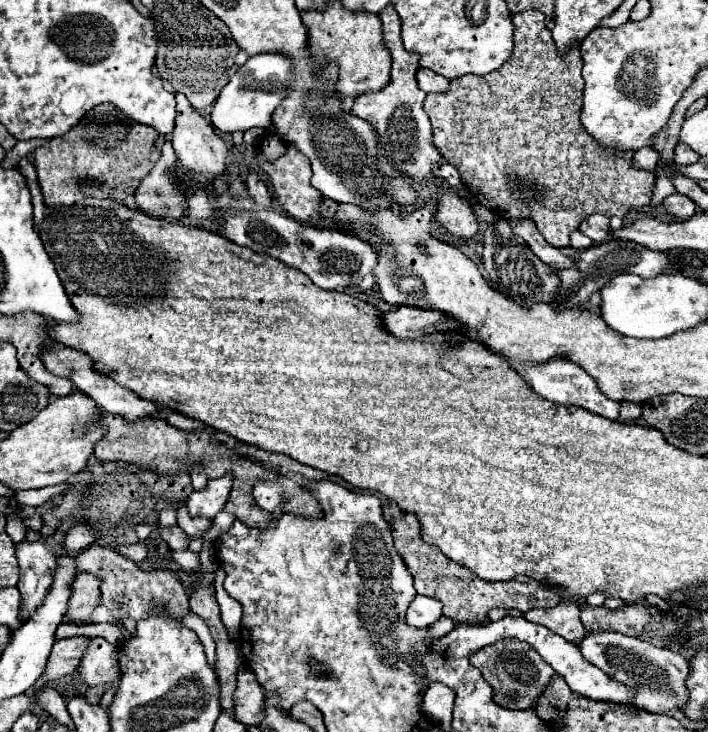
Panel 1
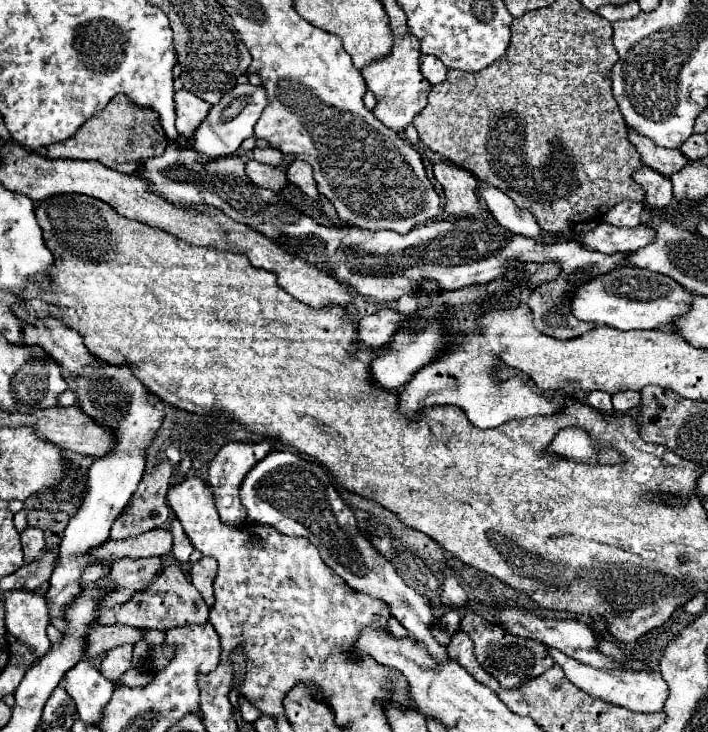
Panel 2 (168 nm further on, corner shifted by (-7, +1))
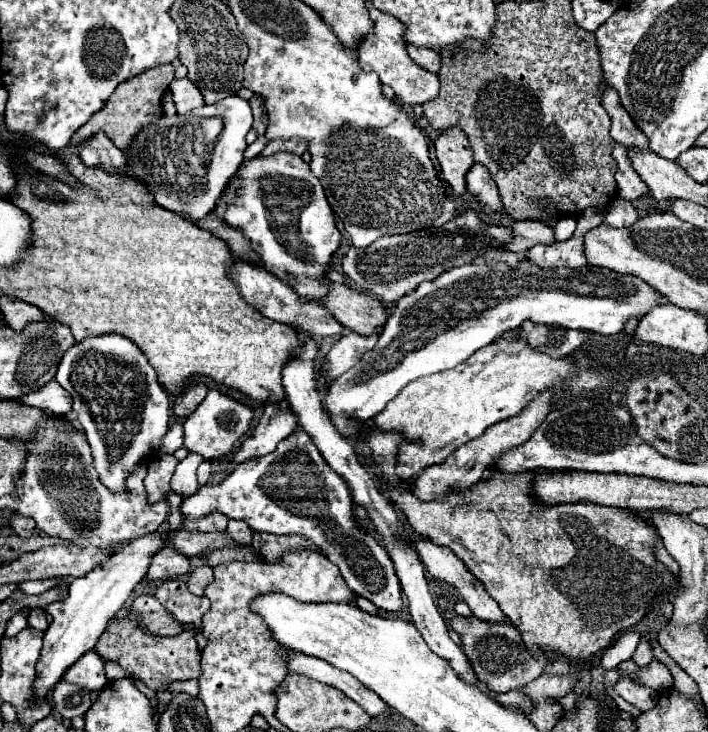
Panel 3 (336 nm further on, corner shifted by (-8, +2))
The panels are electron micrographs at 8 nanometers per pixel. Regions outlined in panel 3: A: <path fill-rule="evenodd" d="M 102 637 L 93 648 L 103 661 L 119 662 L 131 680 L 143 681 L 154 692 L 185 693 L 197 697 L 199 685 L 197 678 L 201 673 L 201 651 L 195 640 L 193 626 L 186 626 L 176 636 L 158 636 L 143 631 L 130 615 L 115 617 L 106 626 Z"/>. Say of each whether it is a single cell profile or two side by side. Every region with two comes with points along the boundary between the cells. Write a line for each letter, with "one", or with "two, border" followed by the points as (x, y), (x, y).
A: two, border (196, 679), (174, 680), (167, 689)

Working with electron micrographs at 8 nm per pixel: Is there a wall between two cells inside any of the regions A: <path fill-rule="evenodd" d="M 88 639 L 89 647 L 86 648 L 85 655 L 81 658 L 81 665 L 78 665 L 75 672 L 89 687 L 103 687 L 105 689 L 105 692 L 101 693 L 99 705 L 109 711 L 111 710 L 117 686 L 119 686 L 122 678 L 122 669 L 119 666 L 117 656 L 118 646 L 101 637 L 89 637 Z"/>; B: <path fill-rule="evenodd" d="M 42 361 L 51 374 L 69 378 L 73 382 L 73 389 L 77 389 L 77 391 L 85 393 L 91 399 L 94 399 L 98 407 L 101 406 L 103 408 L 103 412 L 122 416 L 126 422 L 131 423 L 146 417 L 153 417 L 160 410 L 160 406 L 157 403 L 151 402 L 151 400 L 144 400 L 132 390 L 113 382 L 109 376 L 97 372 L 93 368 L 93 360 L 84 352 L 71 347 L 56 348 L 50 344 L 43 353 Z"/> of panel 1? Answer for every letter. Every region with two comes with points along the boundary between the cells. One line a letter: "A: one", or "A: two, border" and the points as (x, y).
A: one
B: one

